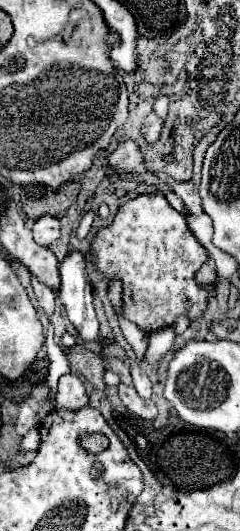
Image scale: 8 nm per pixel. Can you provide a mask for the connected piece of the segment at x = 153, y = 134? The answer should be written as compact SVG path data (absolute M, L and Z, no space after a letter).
M153 112L145 118L141 132L143 132L143 136L145 136L145 142L147 142L147 144L155 144L155 142L159 140L161 126L163 126L163 122L161 122Z

